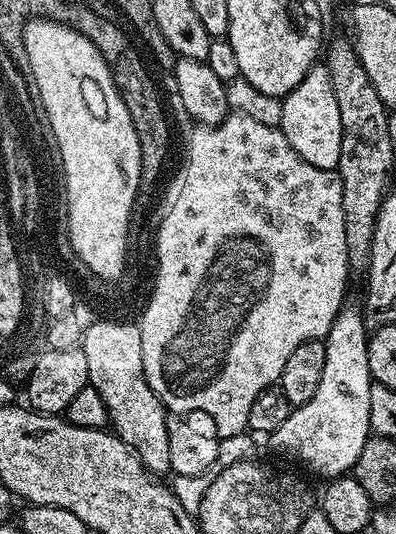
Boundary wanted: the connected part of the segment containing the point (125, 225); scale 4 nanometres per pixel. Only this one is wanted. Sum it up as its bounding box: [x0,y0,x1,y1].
[23,16,141,284]

